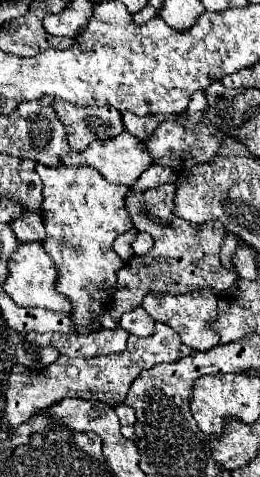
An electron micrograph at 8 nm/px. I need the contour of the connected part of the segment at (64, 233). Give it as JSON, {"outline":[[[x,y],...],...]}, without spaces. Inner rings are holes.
{"outline":[[[36,166],[36,172],[40,174],[44,182],[44,204],[42,204],[42,222],[46,228],[46,238],[42,240],[44,250],[56,264],[58,280],[56,290],[62,292],[70,304],[72,304],[72,324],[76,324],[78,334],[92,332],[92,320],[108,308],[112,302],[112,296],[116,294],[116,272],[126,266],[126,262],[114,252],[112,242],[118,234],[122,234],[131,228],[133,223],[124,208],[124,196],[128,192],[126,186],[114,186],[106,182],[94,168],[90,166]]]}

